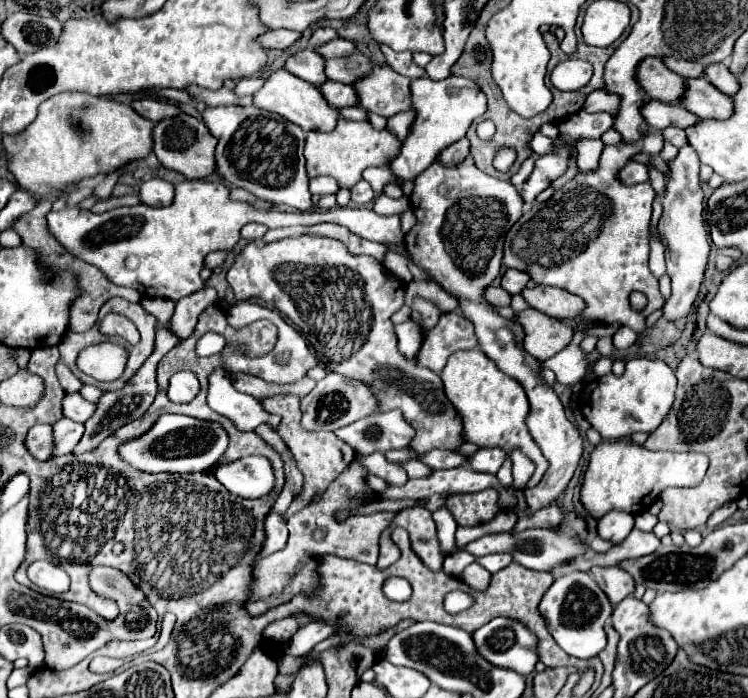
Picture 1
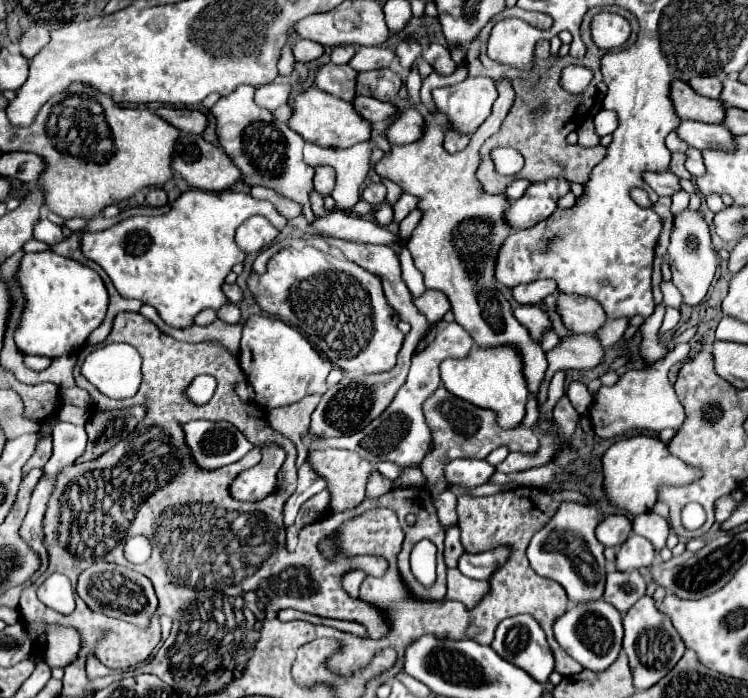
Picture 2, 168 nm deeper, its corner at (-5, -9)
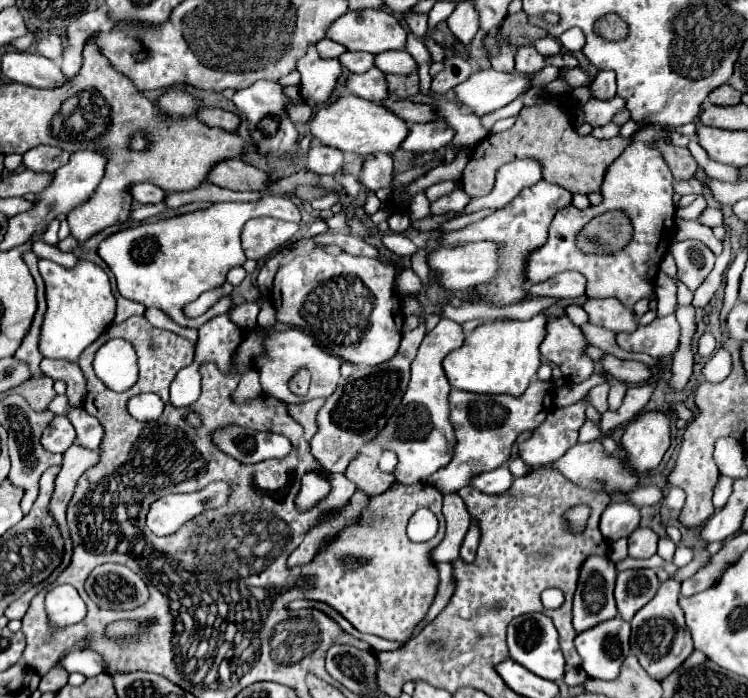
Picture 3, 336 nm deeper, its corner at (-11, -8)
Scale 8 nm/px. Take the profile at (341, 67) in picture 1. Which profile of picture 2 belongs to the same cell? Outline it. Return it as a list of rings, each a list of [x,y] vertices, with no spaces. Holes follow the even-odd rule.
[[[390,68],[358,72],[356,76],[356,94],[372,96],[382,102],[392,102],[398,96],[400,86],[402,86],[400,74]]]

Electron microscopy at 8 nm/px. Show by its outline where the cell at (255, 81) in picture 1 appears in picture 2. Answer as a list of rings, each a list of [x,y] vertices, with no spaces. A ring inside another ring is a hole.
[[[272,82],[272,84],[258,86],[256,94],[254,94],[254,100],[256,100],[256,104],[260,104],[266,110],[274,110],[274,108],[286,104],[288,94],[290,94],[290,86],[288,84]]]

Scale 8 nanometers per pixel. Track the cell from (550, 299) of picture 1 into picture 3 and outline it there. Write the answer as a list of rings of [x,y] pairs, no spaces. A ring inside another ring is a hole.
[[[588,299],[584,311],[590,315],[590,323],[606,327],[614,333],[632,333],[638,327],[638,317],[632,307],[624,307],[618,299]]]

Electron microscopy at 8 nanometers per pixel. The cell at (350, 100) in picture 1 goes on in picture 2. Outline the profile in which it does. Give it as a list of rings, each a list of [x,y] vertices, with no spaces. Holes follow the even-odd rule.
[[[356,96],[356,98],[352,100],[352,104],[354,104],[354,110],[356,110],[364,120],[368,120],[370,124],[388,120],[390,114],[394,112],[394,106],[392,106],[390,102],[378,102],[378,100],[374,100],[374,98]]]

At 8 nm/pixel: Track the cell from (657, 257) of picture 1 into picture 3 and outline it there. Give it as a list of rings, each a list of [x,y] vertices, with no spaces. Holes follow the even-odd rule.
[[[678,307],[676,309],[678,323],[682,327],[682,337],[680,337],[680,347],[672,357],[672,379],[670,387],[674,391],[682,391],[692,373],[694,373],[694,351],[692,351],[692,339],[696,335],[696,317],[694,317],[694,307]],[[688,311],[690,311],[690,321],[688,321]]]

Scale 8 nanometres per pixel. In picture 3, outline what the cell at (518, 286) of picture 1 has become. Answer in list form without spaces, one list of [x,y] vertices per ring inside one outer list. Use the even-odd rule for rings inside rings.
[[[566,271],[550,277],[542,283],[532,283],[528,287],[532,297],[558,297],[558,299],[576,299],[586,293],[586,279],[576,271]]]

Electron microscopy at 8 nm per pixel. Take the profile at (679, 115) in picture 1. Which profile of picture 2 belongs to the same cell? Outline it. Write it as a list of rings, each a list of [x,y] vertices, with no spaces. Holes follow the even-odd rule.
[[[680,120],[676,134],[688,146],[704,150],[704,148],[732,148],[732,134],[722,128],[722,124],[702,124],[694,120]]]

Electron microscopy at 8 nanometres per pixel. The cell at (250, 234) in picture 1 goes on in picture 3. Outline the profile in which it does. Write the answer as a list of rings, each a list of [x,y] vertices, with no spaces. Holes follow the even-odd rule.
[[[256,217],[244,225],[242,249],[248,259],[264,259],[298,231],[298,223],[286,223],[272,217]]]

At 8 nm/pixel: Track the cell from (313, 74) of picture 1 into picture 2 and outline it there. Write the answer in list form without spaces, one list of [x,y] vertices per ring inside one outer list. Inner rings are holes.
[[[324,64],[314,76],[314,86],[320,90],[338,96],[346,102],[350,102],[356,92],[356,72],[350,66],[336,66],[336,64]]]

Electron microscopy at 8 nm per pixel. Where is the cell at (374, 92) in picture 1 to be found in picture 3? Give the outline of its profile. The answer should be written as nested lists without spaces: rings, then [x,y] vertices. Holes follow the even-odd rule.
[[[442,121],[416,123],[410,127],[410,135],[404,139],[402,149],[412,153],[434,153],[444,149],[454,139],[452,127]]]

